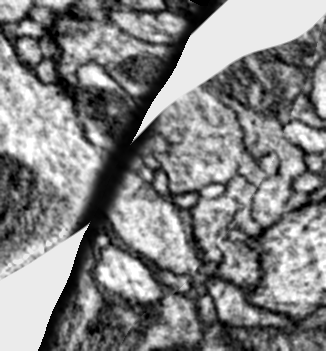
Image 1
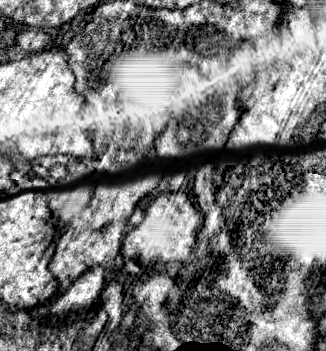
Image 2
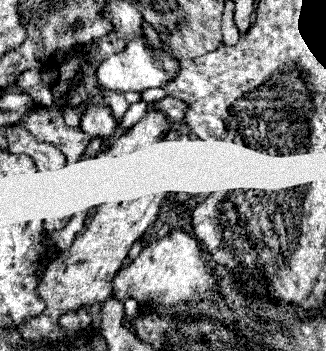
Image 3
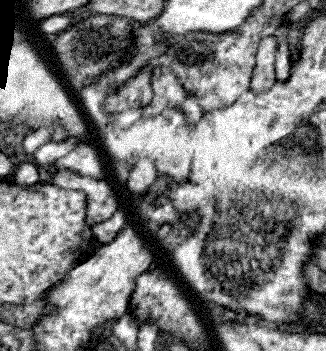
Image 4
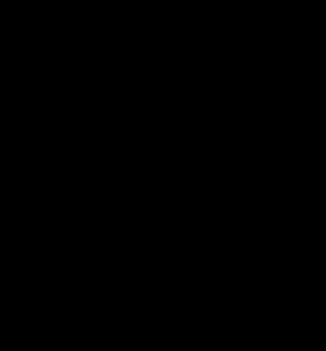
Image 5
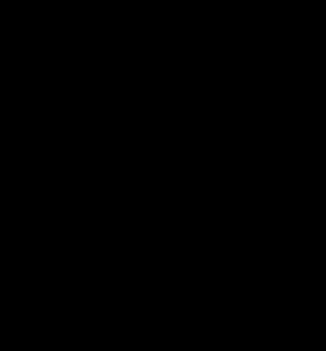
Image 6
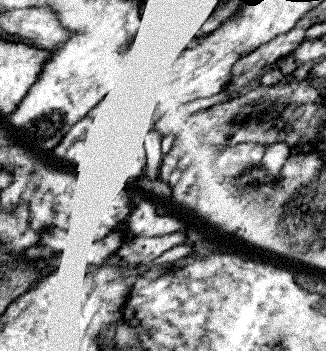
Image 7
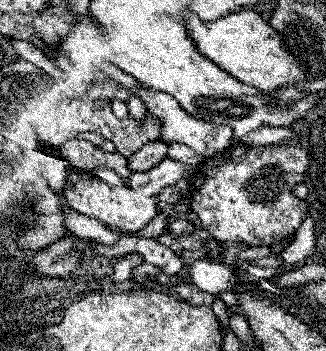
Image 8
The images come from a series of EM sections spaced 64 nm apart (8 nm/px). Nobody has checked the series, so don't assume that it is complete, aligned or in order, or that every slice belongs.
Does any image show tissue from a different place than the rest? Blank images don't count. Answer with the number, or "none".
none

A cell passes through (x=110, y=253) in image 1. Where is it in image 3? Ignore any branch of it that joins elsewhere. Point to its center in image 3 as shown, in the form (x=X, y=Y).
(x=169, y=269)

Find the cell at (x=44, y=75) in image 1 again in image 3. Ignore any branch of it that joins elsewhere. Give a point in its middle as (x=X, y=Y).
(x=230, y=35)

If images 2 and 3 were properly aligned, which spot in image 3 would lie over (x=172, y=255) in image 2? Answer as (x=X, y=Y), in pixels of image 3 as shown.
(x=165, y=279)

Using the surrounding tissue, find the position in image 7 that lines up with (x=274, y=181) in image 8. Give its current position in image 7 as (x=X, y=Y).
(x=19, y=170)

